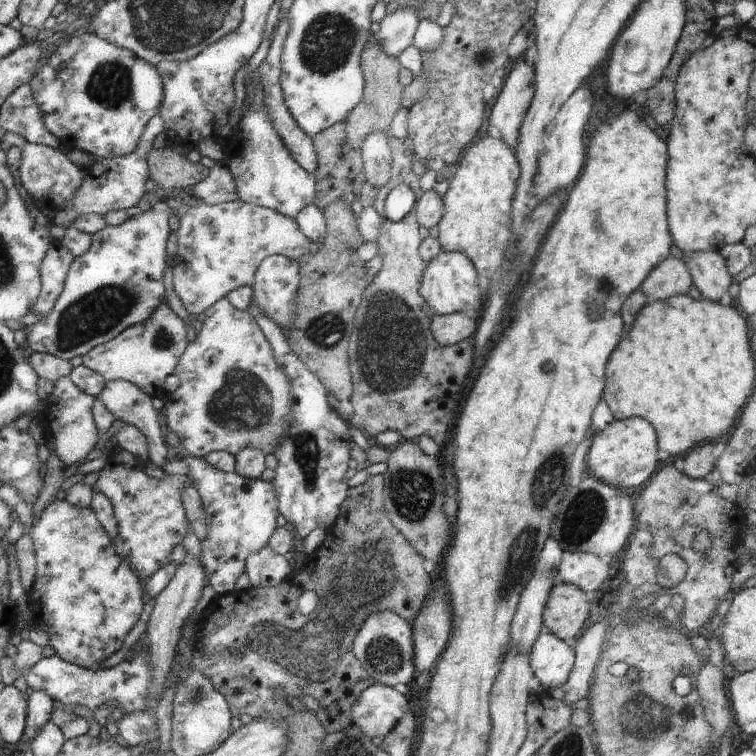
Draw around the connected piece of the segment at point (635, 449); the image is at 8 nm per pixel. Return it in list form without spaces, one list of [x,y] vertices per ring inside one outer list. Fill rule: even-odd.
[[[640,417],[616,418],[593,435],[585,468],[596,479],[629,492],[631,488],[645,484],[658,470],[658,450],[657,432],[647,420]]]

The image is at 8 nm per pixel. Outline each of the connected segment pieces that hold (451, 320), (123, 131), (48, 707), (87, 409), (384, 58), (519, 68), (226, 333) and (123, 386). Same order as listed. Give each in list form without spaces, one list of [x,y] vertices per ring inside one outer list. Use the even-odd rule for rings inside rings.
[[[468,313],[434,314],[429,327],[434,340],[443,347],[455,345],[466,339],[472,340],[477,330],[474,317]]]
[[[94,33],[74,36],[56,47],[42,71],[31,78],[30,88],[44,126],[54,136],[70,142],[74,148],[100,159],[133,153],[149,120],[159,114],[163,99],[163,82],[157,67],[139,59],[132,51],[110,44]]]
[[[29,689],[28,694],[25,729],[19,743],[19,748],[24,750],[30,749],[29,744],[34,740],[35,734],[45,723],[50,722],[55,710],[53,698],[44,691]]]
[[[68,377],[59,378],[55,382],[53,392],[44,400],[44,408],[36,419],[44,428],[47,436],[47,446],[68,467],[84,463],[84,458],[90,454],[98,442],[100,430],[93,419],[93,404],[95,397],[82,392]]]
[[[371,42],[370,46],[361,54],[361,68],[365,78],[365,89],[360,104],[353,108],[345,121],[345,135],[348,146],[355,151],[360,150],[363,140],[376,131],[391,134],[391,120],[400,110],[404,85],[398,81],[398,72],[401,64],[389,57],[377,42]]]
[[[522,58],[512,63],[505,74],[506,82],[488,120],[498,128],[499,138],[515,151],[520,127],[535,93],[535,68]]]
[[[222,297],[204,313],[207,318],[202,330],[186,347],[175,368],[180,386],[160,410],[168,428],[179,436],[183,451],[193,457],[204,458],[212,451],[226,451],[236,456],[248,447],[260,449],[265,456],[275,454],[293,419],[292,387],[288,375],[277,365],[268,339],[260,330],[257,319],[247,310],[234,308],[226,297]]]
[[[105,381],[104,388],[98,398],[104,403],[104,406],[115,416],[116,419],[126,422],[128,425],[134,425],[147,438],[149,461],[162,468],[168,461],[168,448],[164,439],[164,433],[158,423],[158,411],[152,407],[151,396],[142,392],[135,384],[128,381]]]

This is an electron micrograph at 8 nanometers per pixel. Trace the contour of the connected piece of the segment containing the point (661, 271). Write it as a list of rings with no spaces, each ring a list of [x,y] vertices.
[[[670,254],[648,273],[640,289],[651,303],[687,294],[691,285],[691,276],[683,260]]]

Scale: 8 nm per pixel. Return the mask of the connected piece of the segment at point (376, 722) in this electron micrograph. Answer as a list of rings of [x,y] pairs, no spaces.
[[[374,684],[363,690],[352,705],[352,724],[370,739],[386,736],[408,710],[405,695],[394,687]]]

